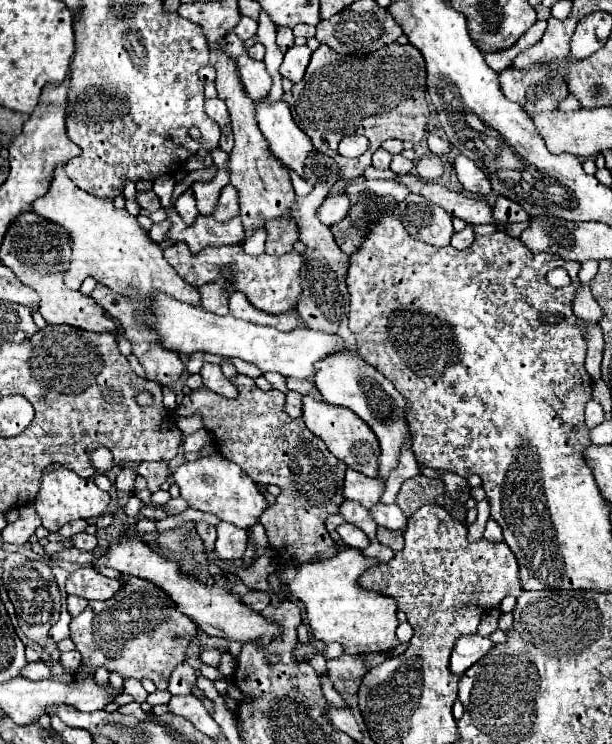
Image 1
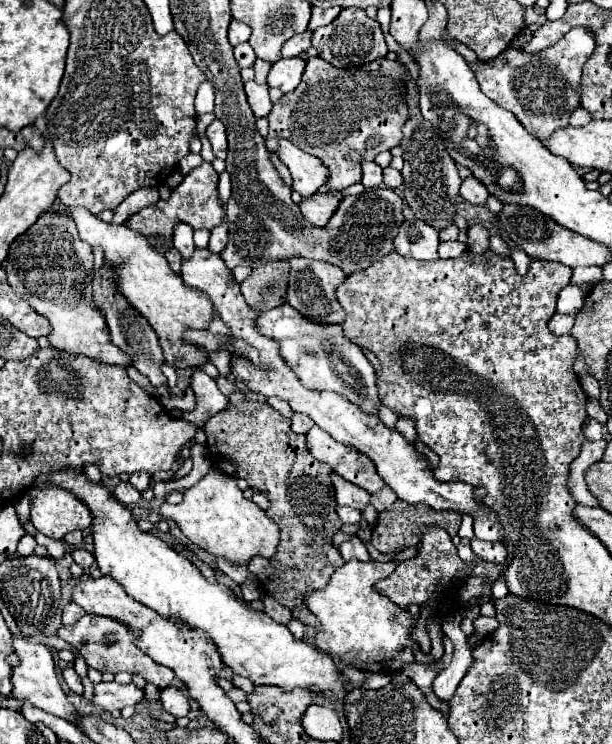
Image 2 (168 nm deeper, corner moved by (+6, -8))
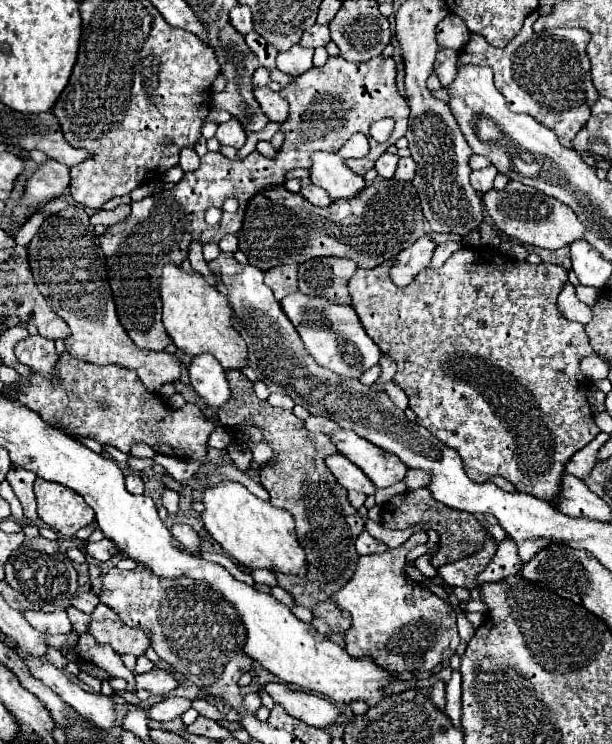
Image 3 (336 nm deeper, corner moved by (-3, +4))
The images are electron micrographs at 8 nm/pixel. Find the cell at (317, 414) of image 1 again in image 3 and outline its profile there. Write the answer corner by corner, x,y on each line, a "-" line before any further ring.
340,428
330,434
330,440
334,442
340,454
354,462
374,482
376,488
396,484
408,472
408,468
394,454
382,452
382,448
356,436
356,432

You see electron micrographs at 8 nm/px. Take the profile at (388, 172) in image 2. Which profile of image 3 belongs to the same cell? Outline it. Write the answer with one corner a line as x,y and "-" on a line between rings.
400,158
394,178
398,178
398,180
412,180
414,178
414,170
416,170
416,164
414,164
412,158

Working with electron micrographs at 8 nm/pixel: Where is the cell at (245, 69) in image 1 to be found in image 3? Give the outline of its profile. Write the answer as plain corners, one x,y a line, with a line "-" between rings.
258,86
254,88
254,96
260,102
262,112
268,116
268,120
272,122
284,122
288,116
288,102
274,90
270,90
268,86

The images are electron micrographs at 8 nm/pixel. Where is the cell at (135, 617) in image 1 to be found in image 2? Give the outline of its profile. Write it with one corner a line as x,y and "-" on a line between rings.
85,614
77,624
73,626
61,626
59,628
59,636
69,642
75,650
79,650
87,662
87,666
99,670
99,672
129,672
129,674
141,674
147,682
153,682
159,690
169,686
171,680
175,678
173,670
155,664
153,660
149,660
149,656
145,656
143,650
139,650
133,644
133,636
129,634
127,626
123,626
117,620
105,618
105,616
95,616
95,614

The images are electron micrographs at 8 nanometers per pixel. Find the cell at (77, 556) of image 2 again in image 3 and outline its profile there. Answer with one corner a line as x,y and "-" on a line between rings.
100,540
100,542
86,542
86,554
98,562
110,560
118,550
114,548
112,540

